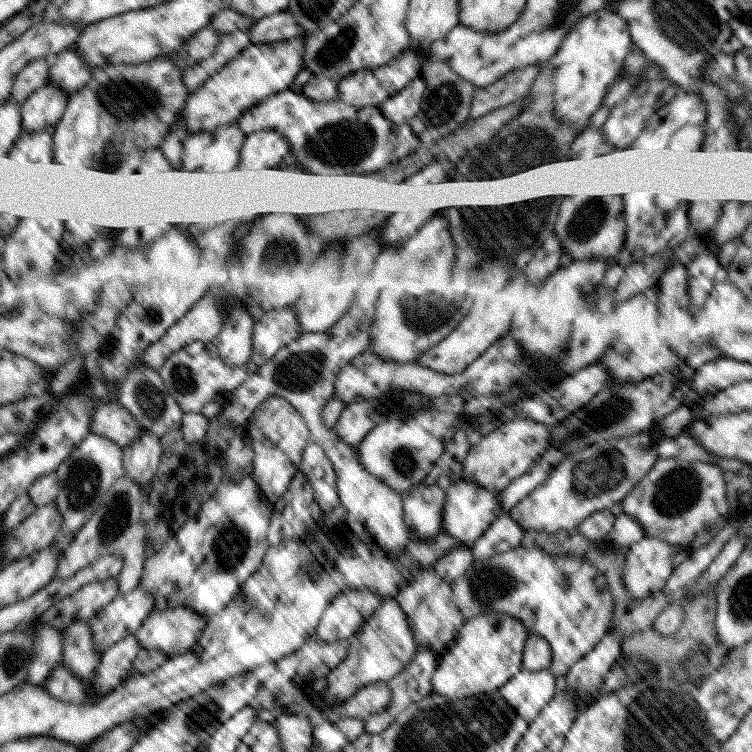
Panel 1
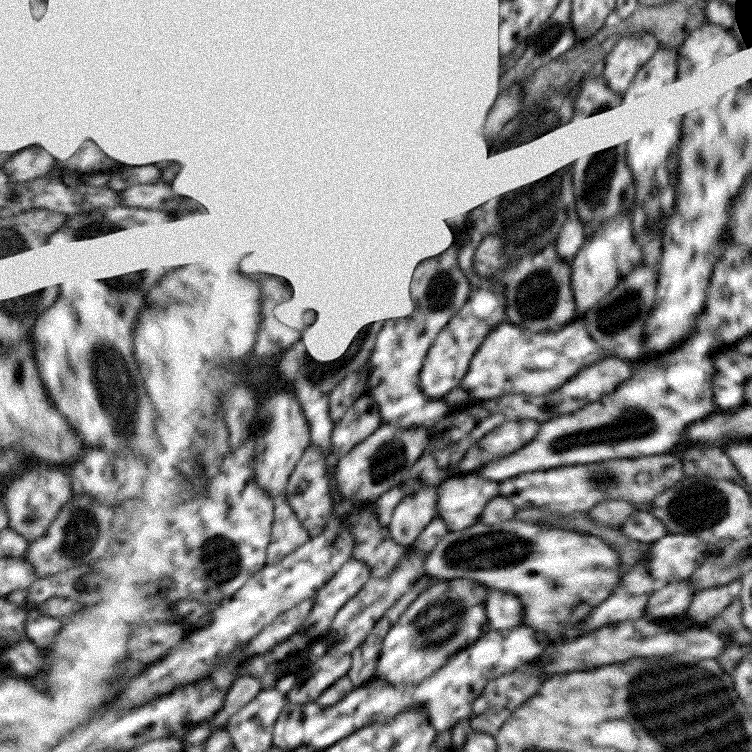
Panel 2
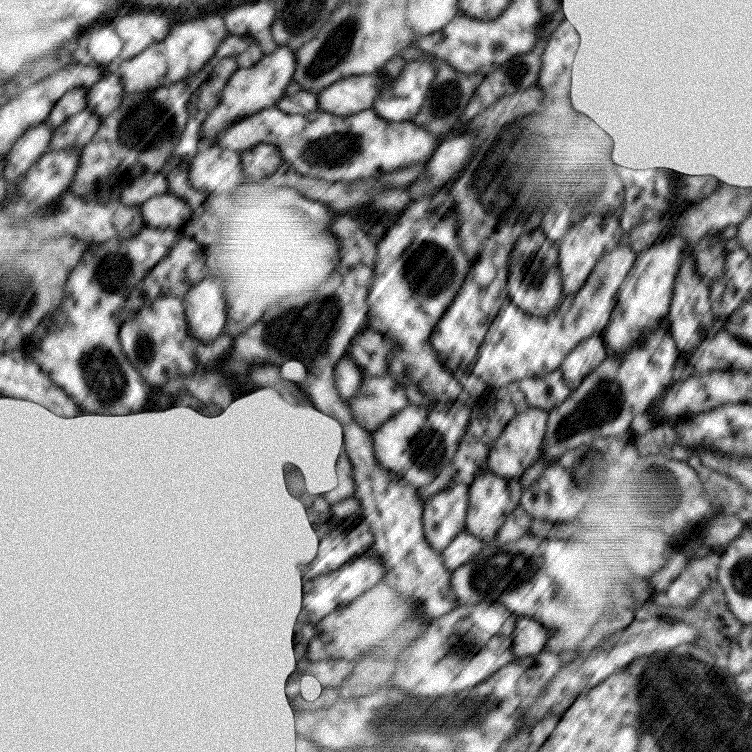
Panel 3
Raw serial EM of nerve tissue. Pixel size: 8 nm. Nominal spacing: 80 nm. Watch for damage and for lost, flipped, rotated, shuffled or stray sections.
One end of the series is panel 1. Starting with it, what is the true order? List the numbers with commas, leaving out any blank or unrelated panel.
1, 3, 2

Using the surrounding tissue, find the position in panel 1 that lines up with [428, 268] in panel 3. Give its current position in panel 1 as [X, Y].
[434, 296]

